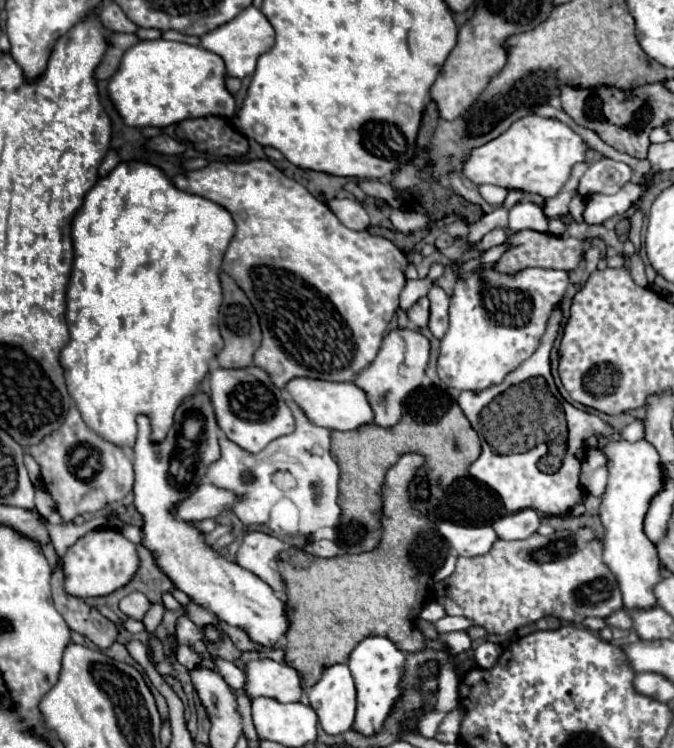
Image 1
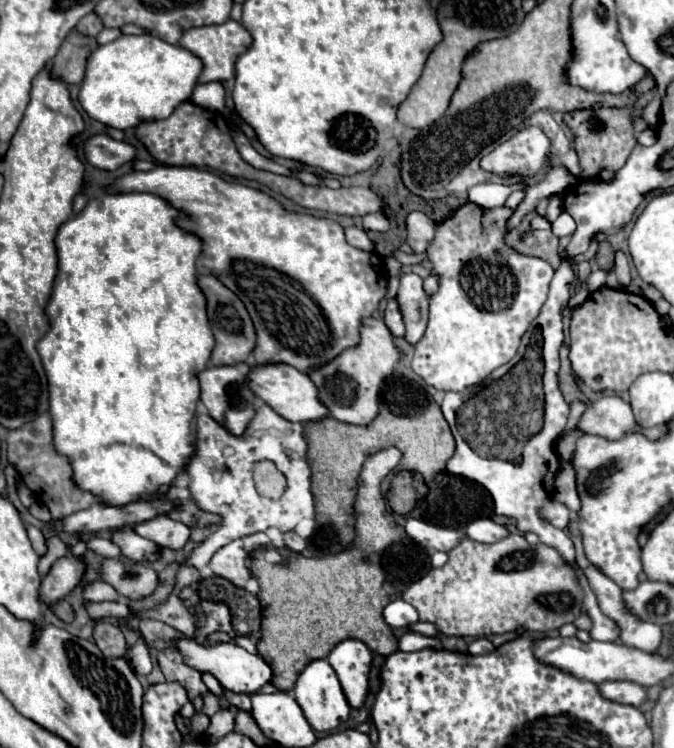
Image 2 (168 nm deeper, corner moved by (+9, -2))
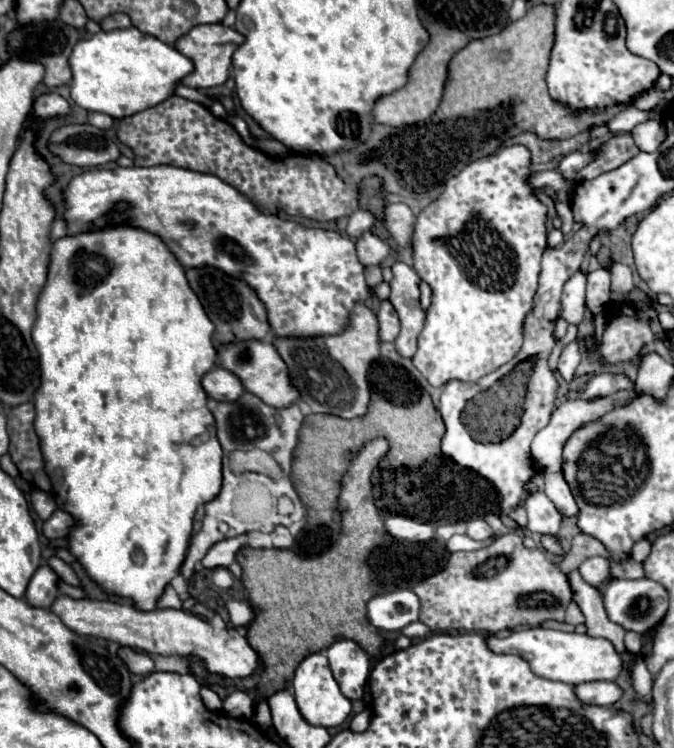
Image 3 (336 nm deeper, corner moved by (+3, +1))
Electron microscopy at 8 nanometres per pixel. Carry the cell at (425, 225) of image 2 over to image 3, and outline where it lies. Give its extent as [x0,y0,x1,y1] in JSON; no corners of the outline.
[384,203,416,247]

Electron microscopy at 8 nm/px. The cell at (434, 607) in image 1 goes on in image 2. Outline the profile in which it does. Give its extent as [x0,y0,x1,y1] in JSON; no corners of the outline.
[384,600,418,628]

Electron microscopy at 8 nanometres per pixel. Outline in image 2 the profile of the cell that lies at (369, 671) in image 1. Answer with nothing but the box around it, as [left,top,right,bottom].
[328,640,374,710]

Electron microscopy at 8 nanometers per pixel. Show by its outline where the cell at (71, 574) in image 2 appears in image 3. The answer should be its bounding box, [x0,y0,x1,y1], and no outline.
[26,563,58,609]

